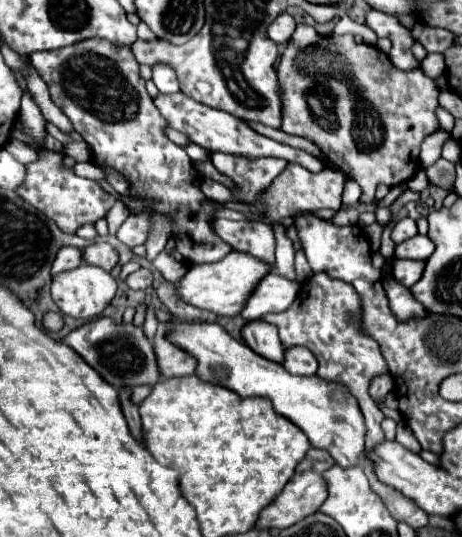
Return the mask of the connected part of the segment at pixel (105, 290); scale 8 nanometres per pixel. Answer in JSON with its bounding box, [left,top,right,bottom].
[52,263,116,319]

